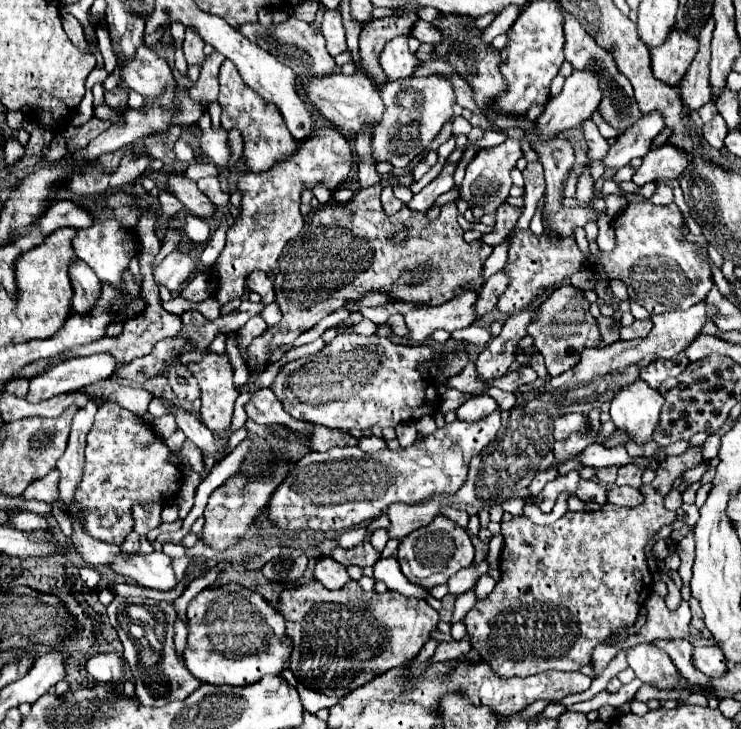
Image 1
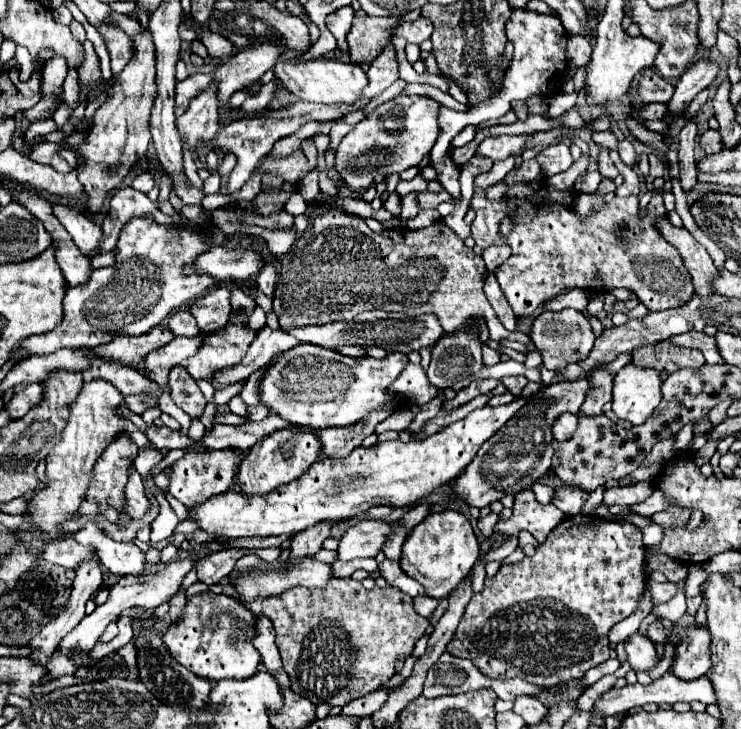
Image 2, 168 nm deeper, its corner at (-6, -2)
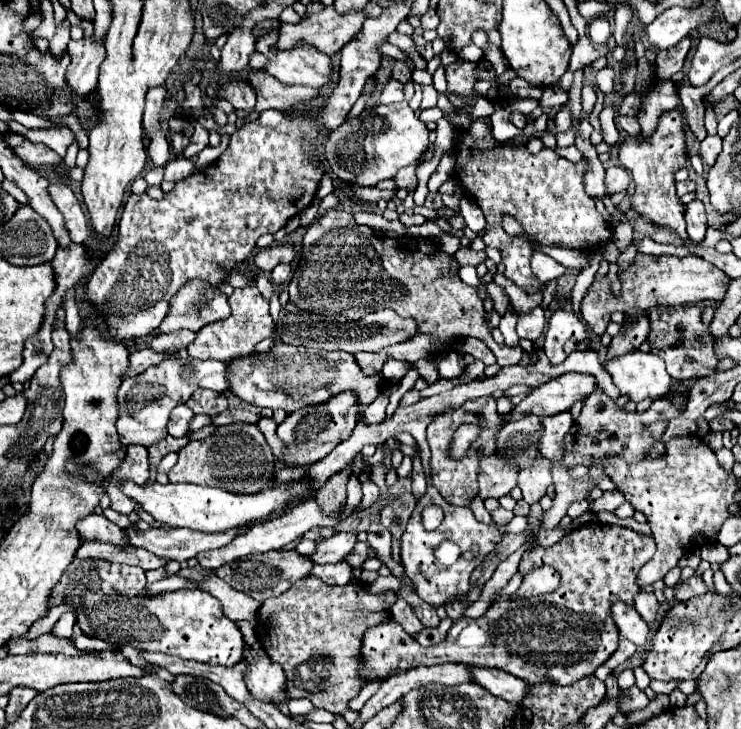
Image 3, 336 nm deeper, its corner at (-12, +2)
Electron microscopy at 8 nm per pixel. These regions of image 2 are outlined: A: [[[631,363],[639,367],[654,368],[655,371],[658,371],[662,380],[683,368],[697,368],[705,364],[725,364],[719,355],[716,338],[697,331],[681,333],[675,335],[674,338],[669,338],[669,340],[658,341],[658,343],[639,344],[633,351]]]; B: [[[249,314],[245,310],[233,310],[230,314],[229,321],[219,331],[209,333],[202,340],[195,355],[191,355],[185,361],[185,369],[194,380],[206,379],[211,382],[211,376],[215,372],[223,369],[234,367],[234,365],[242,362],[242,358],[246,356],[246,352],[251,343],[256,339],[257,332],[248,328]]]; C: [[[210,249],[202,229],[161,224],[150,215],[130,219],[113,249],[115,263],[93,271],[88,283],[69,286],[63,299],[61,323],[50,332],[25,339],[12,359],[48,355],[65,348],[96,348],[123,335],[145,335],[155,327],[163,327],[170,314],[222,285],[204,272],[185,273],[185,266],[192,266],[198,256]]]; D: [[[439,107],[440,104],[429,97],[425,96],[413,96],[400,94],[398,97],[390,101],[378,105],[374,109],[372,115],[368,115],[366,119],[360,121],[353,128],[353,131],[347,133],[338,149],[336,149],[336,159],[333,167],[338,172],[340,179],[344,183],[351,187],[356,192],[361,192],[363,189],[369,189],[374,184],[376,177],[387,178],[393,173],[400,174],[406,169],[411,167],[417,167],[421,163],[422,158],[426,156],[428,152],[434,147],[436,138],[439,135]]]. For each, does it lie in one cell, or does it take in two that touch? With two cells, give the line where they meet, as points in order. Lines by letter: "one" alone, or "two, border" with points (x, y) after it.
A: two, border (668, 340), (683, 347), (697, 348), (707, 363)
B: one
C: one
D: one

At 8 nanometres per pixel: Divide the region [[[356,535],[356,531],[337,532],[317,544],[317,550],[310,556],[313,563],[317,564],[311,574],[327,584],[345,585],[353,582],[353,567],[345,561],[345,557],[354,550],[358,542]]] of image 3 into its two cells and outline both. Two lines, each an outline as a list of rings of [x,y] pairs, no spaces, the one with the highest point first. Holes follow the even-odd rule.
[[[356,531],[337,532],[336,535],[326,538],[317,544],[317,550],[310,556],[316,564],[338,564],[352,553],[358,539]]]
[[[344,560],[338,564],[317,564],[313,567],[311,574],[327,584],[345,585],[354,581],[352,569],[350,563]]]

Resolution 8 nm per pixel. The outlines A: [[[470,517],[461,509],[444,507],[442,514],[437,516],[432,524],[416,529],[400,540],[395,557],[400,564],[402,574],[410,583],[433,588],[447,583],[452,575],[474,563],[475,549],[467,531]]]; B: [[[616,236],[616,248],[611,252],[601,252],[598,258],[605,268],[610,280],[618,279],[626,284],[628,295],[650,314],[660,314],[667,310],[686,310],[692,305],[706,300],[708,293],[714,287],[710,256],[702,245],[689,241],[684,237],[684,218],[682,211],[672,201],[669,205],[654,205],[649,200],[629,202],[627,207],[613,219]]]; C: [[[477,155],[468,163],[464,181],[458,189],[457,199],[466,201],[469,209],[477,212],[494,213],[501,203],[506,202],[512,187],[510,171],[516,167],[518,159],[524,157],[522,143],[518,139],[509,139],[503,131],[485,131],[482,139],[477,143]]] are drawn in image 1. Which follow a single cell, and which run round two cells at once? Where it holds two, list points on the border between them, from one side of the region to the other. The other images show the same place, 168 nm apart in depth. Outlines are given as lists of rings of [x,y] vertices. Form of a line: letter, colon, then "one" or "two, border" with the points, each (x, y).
A: two, border (441, 514), (451, 518), (466, 531)
B: one
C: two, border (507, 138), (498, 144), (486, 146), (480, 150)

